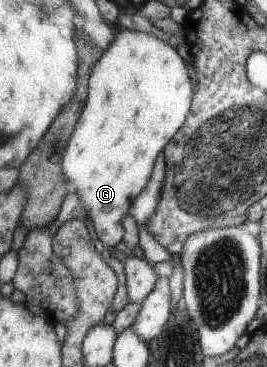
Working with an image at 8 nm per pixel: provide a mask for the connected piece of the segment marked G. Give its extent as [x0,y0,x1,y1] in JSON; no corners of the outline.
[61,29,193,262]

